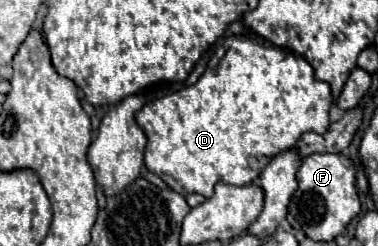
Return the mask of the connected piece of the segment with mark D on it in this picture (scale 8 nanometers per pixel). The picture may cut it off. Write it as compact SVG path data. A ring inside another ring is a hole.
M254 34L227 37L212 54L206 72L194 86L144 104L136 122L146 132L148 144L144 164L160 176L174 192L212 196L218 182L246 186L252 184L274 156L294 148L304 132L324 134L330 126L328 110L332 106L330 86L314 78L312 66L294 50L278 48Z

